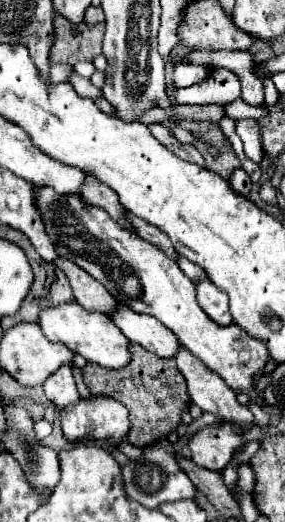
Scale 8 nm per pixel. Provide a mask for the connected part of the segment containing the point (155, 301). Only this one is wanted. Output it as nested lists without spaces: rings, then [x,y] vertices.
[[[34,188],[34,204],[38,204],[38,212],[42,212],[46,234],[50,234],[58,256],[72,260],[82,270],[86,270],[118,302],[160,320],[176,334],[180,344],[196,354],[212,372],[224,378],[232,390],[248,392],[256,402],[262,402],[260,392],[252,390],[252,376],[262,372],[266,364],[266,344],[248,332],[242,332],[242,328],[238,328],[234,322],[228,326],[214,324],[198,306],[192,280],[170,256],[128,228],[122,228],[102,208],[86,204],[80,194],[58,196],[54,188]]]

